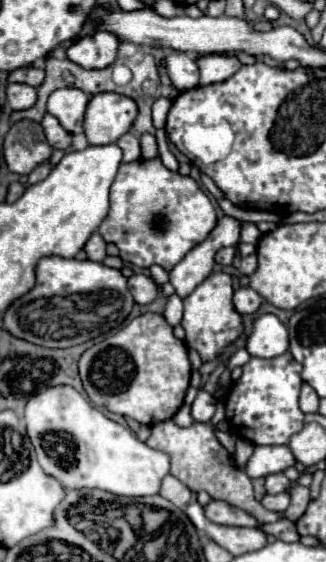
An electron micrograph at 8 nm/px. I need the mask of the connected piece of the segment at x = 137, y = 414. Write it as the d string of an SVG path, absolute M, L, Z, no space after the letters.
M146 312L134 318L118 334L88 348L80 356L78 370L84 390L94 404L140 424L154 426L170 420L182 406L190 386L192 366L186 344L172 334L164 316Z

